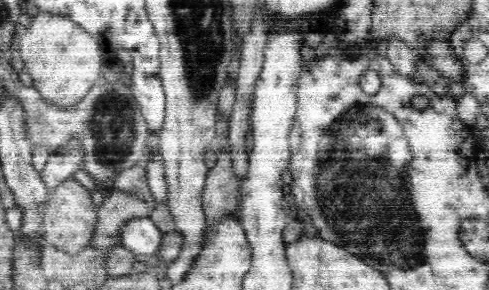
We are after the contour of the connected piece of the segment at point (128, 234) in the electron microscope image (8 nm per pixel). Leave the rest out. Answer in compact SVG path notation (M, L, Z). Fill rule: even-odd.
M150 216L137 217L132 220L122 234L122 244L136 254L155 254L158 256L164 247L165 234L158 222Z

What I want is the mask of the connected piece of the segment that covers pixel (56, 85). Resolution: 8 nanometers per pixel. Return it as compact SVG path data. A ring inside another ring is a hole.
M44 12L33 17L31 23L24 28L20 35L19 47L23 66L28 68L27 72L33 79L33 87L37 88L42 96L49 97L49 100L56 100L57 104L76 104L102 75L109 58L97 37L86 32L81 24L75 23L67 16Z

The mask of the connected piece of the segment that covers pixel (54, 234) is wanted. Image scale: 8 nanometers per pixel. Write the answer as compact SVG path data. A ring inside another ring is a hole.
M70 176L58 187L51 191L50 199L45 210L42 233L46 237L46 244L54 245L67 254L79 254L91 242L98 206L92 202L92 192L82 186L74 176Z

